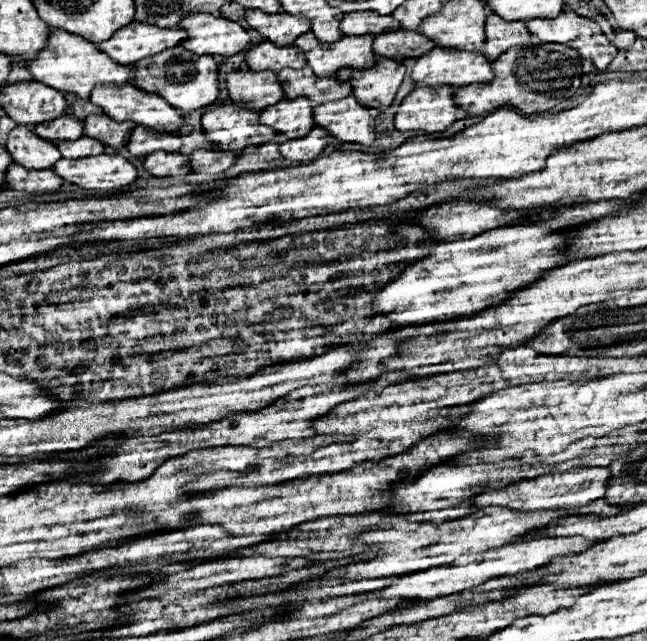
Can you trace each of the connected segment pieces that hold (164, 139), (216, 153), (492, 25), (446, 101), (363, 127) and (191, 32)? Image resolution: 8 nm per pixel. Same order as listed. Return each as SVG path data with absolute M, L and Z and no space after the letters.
M136 126L130 134L128 150L136 158L144 158L146 154L154 150L166 150L166 152L178 152L180 148L180 136L168 134L168 132L156 132L148 130L144 126Z
M198 150L198 152L190 154L188 160L190 160L190 166L194 172L216 174L216 172L228 170L238 160L238 154L222 152L222 150Z
M490 14L485 21L486 44L484 55L494 60L497 54L511 47L527 48L533 35L528 32L525 22L506 21L498 14Z
M416 86L398 106L394 126L400 132L442 132L456 118L460 108L454 104L454 88L450 86Z
M352 96L316 106L312 118L316 126L328 130L328 134L338 138L340 142L370 146L376 138L372 110L360 106Z
M192 14L178 28L188 32L182 46L198 56L234 56L250 44L250 34L238 22L214 14Z

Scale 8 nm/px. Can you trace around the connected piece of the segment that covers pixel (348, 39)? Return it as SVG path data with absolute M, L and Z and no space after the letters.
M312 32L302 34L294 46L298 46L308 66L312 66L312 72L316 76L332 76L342 68L356 66L358 70L368 68L376 62L376 56L372 52L372 38L370 34L364 36L342 36L334 44L322 44L316 40Z

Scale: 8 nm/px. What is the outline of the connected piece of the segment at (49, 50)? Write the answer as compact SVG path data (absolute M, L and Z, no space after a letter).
M50 30L46 46L36 54L36 58L28 60L28 70L36 82L42 82L46 86L52 86L60 92L74 92L80 98L88 98L90 90L96 84L124 84L130 80L134 66L120 66L112 62L104 52L94 48L92 42L68 34L66 30Z

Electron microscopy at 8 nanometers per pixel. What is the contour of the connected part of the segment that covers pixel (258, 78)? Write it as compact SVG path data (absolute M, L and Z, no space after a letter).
M270 70L230 72L226 76L226 90L234 104L256 112L262 112L284 98L282 86Z

